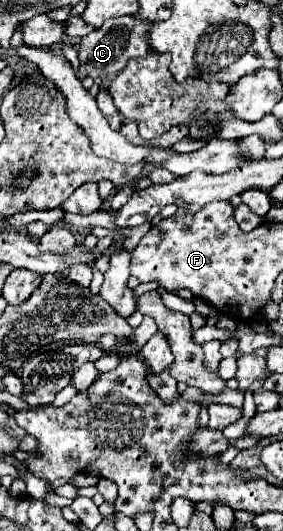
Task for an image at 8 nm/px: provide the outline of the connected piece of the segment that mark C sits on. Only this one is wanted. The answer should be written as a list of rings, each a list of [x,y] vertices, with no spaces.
[[[120,16],[106,20],[98,30],[92,34],[84,36],[78,44],[78,80],[82,78],[104,78],[104,76],[114,76],[116,72],[122,72],[128,60],[132,58],[144,58],[148,56],[148,42],[146,42],[146,32],[150,24],[136,22],[132,16]]]

